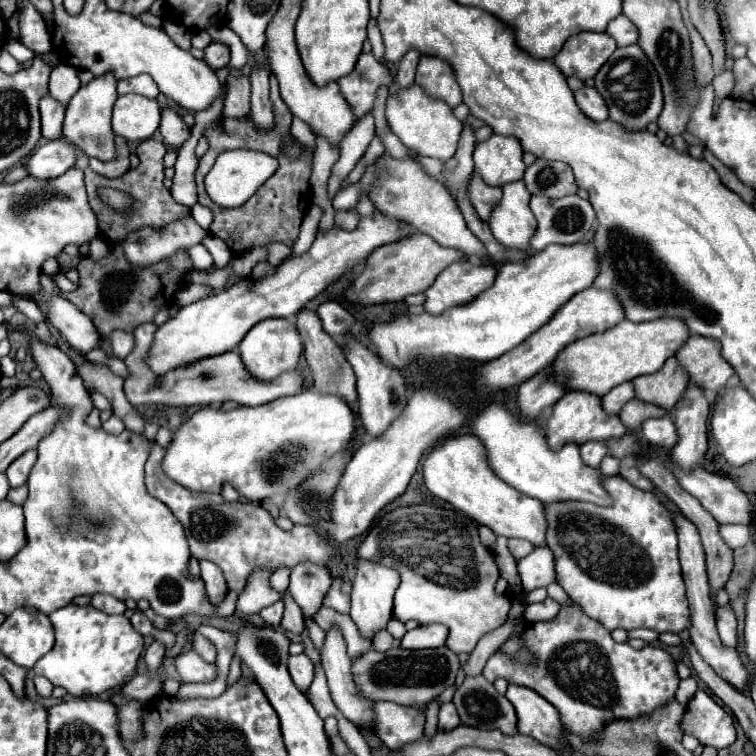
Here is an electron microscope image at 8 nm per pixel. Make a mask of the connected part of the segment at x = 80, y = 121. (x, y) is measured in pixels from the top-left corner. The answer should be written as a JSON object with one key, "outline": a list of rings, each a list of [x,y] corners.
{"outline":[[[103,74],[91,80],[87,86],[81,86],[75,96],[67,104],[65,120],[63,120],[63,136],[79,148],[89,158],[97,158],[109,162],[115,158],[115,134],[111,130],[111,110],[117,100],[117,80],[111,74]]]}

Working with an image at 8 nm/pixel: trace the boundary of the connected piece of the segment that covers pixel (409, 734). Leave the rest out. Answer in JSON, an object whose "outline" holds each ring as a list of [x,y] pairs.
{"outline":[[[375,702],[375,734],[389,748],[397,750],[401,744],[411,744],[423,736],[425,712],[391,702]]]}

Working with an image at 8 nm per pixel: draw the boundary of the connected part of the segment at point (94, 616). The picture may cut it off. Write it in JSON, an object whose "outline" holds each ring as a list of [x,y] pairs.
{"outline":[[[69,604],[55,610],[51,622],[55,628],[55,646],[37,660],[33,672],[45,676],[53,686],[65,688],[71,696],[95,696],[123,686],[135,673],[139,655],[144,650],[144,639],[123,614],[109,616],[91,604]]]}

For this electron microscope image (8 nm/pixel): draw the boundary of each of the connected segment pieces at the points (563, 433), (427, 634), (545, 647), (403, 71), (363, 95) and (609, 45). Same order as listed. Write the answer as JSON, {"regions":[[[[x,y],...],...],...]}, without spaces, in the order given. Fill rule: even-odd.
{"regions":[[[[567,392],[555,406],[553,416],[545,424],[547,442],[551,448],[561,448],[567,442],[585,444],[589,440],[609,440],[611,436],[623,436],[627,428],[619,420],[619,416],[609,416],[603,412],[599,396],[587,396],[587,392]]],[[[427,624],[427,626],[417,626],[415,630],[409,630],[401,646],[407,650],[421,650],[421,648],[441,648],[445,646],[447,640],[447,626],[443,624]]],[[[573,600],[561,604],[555,620],[529,624],[521,638],[525,650],[529,650],[537,662],[521,664],[513,656],[495,654],[483,668],[483,676],[489,682],[505,678],[509,684],[539,692],[559,710],[563,726],[585,740],[615,718],[637,718],[667,704],[679,686],[675,660],[665,650],[655,646],[635,650],[627,642],[615,642],[611,632],[597,620],[591,620]]],[[[407,52],[405,58],[399,62],[397,66],[397,84],[401,88],[407,88],[415,82],[415,70],[417,70],[417,62],[419,62],[419,52]]],[[[363,52],[357,60],[355,70],[349,76],[337,80],[337,84],[341,86],[341,94],[345,96],[345,100],[351,104],[355,118],[361,118],[363,114],[373,110],[377,88],[381,84],[389,86],[391,80],[393,78],[389,70],[379,64],[371,52]]],[[[579,32],[563,44],[553,62],[563,76],[587,80],[599,72],[615,48],[617,44],[607,32]]]]}

